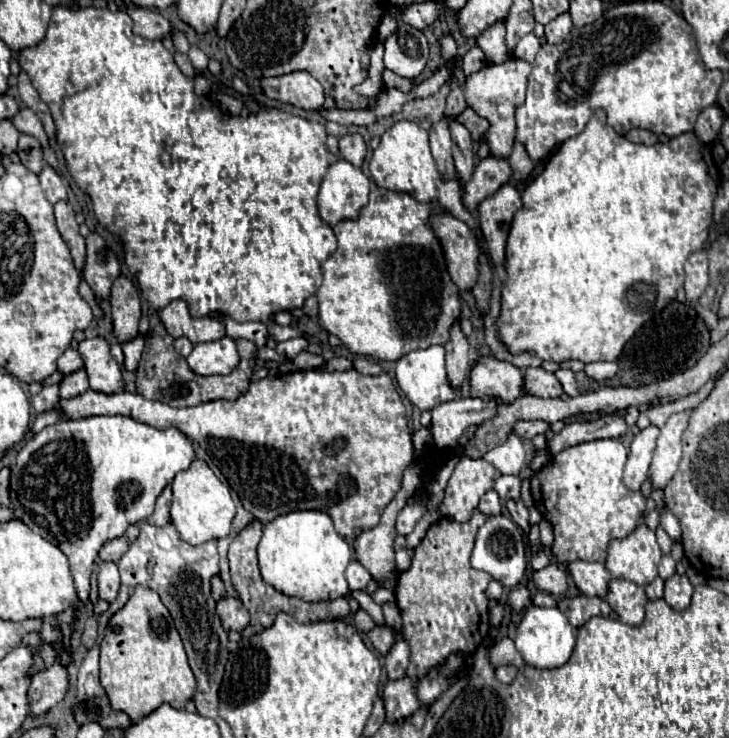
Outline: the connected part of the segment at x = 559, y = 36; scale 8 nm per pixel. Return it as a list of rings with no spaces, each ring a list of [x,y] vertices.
[[[560,13],[556,19],[552,19],[546,25],[546,39],[548,43],[562,43],[566,39],[566,35],[572,29],[572,19],[570,13]]]

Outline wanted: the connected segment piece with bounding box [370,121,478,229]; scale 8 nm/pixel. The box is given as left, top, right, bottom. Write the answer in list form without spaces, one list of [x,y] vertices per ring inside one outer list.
[[[398,121],[380,137],[380,145],[374,151],[372,161],[370,161],[370,173],[378,187],[384,187],[390,191],[412,193],[418,201],[438,201],[444,209],[448,209],[456,219],[464,221],[470,229],[478,229],[478,217],[472,215],[462,205],[462,193],[460,193],[458,181],[444,183],[440,179],[436,163],[430,155],[428,131],[422,129],[418,123]]]

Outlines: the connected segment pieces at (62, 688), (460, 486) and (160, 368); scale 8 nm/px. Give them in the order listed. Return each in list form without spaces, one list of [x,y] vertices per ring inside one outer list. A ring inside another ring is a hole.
[[[54,663],[46,671],[36,673],[28,689],[30,715],[46,713],[50,707],[54,707],[58,701],[64,699],[66,691],[68,691],[68,671],[60,663]]]
[[[462,457],[448,479],[440,515],[466,521],[476,509],[480,497],[494,487],[496,467],[484,459]]]
[[[158,323],[146,335],[142,359],[136,369],[136,391],[142,397],[162,401],[170,407],[194,407],[198,403],[206,403],[206,401],[214,401],[214,399],[232,401],[232,399],[238,399],[238,395],[242,395],[248,389],[250,377],[254,371],[254,353],[256,353],[256,345],[252,341],[236,339],[236,347],[242,357],[240,365],[230,375],[210,375],[210,377],[194,375],[194,371],[190,371],[190,367],[186,367],[186,359],[174,351],[172,341],[174,341],[172,335],[166,331],[166,327],[162,323]]]

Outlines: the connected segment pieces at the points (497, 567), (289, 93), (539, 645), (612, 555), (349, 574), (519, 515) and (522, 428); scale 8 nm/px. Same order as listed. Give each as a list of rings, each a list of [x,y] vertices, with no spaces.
[[[492,515],[480,527],[476,545],[472,551],[472,567],[490,573],[496,581],[500,581],[506,589],[516,587],[526,571],[526,547],[522,539],[520,527],[506,515]]]
[[[294,71],[288,75],[262,79],[260,85],[268,99],[290,103],[308,111],[318,111],[326,97],[324,87],[308,71]]]
[[[530,605],[528,611],[524,613],[518,629],[516,629],[514,643],[516,643],[516,649],[520,651],[522,659],[528,665],[538,667],[538,669],[554,669],[554,667],[564,665],[570,659],[576,637],[574,637],[572,625],[568,623],[566,615],[560,609],[556,609],[556,607],[548,609],[548,607]]]
[[[640,523],[632,533],[608,543],[606,569],[616,579],[628,579],[638,585],[648,585],[658,577],[662,551],[654,531]]]
[[[356,559],[350,561],[350,565],[346,567],[346,581],[348,581],[348,585],[350,585],[352,591],[366,589],[366,585],[368,585],[370,579],[372,579],[370,573],[366,571],[366,567],[360,561],[356,561]]]
[[[510,499],[510,501],[506,503],[506,507],[508,507],[512,519],[528,533],[528,531],[530,531],[530,523],[528,523],[528,509],[524,507],[524,503],[522,503],[520,499]]]
[[[516,421],[514,423],[514,431],[520,437],[532,439],[538,433],[546,433],[548,431],[548,423],[546,421]]]

